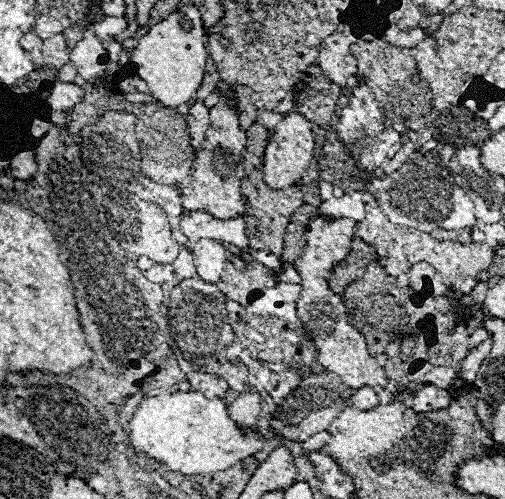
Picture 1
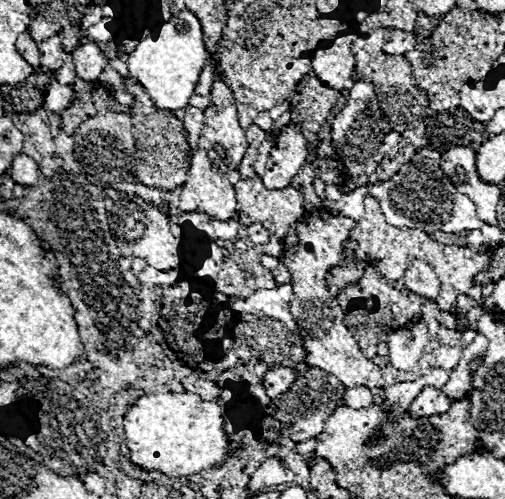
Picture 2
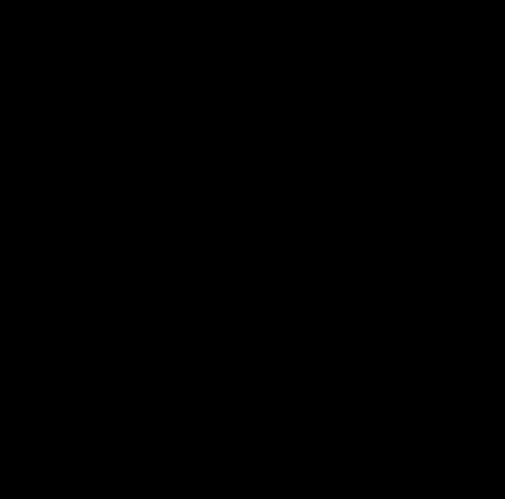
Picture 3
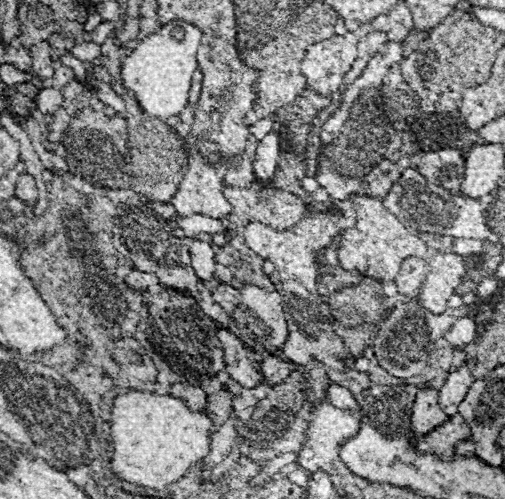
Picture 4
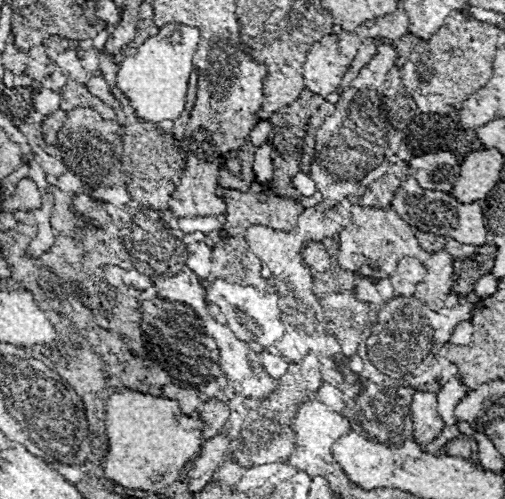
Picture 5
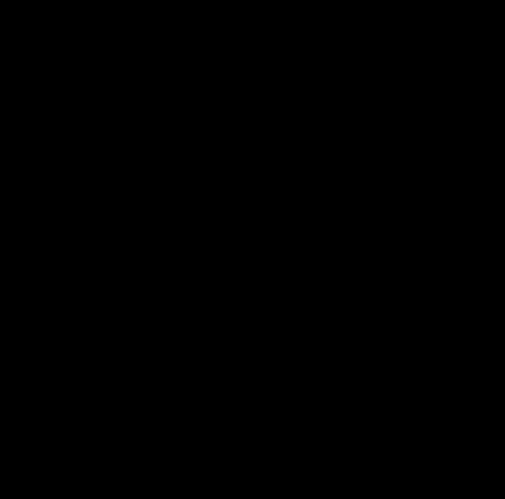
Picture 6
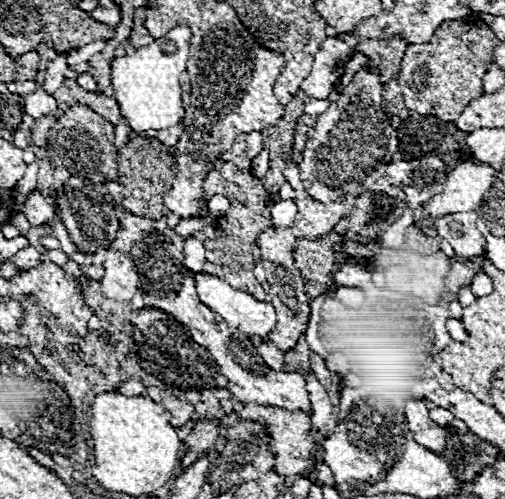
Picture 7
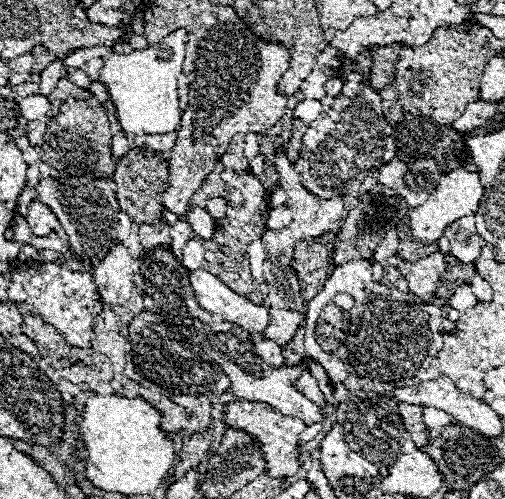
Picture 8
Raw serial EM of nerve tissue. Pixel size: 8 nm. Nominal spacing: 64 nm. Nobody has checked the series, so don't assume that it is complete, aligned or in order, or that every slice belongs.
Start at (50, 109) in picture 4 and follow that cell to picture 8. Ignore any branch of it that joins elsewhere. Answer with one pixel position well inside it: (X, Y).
(35, 107)

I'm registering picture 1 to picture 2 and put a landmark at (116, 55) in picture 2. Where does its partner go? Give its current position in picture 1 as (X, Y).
(116, 55)

